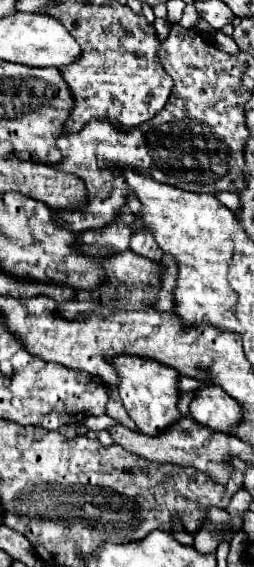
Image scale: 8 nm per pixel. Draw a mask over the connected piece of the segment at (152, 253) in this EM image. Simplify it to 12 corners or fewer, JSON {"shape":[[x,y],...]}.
{"shape":[[133,234],[129,248],[135,254],[161,262],[161,248],[149,234]]}

